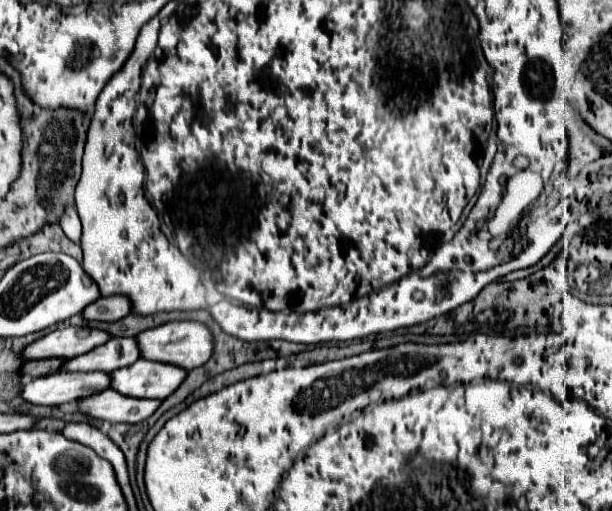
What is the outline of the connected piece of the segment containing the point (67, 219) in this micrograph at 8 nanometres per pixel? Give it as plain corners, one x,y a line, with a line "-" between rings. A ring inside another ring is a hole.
69,206
69,210
65,210
65,214
61,216
59,226
63,228
63,232
65,232
73,242
79,242
79,238
81,238
81,222
79,222
77,210
75,210
73,206

